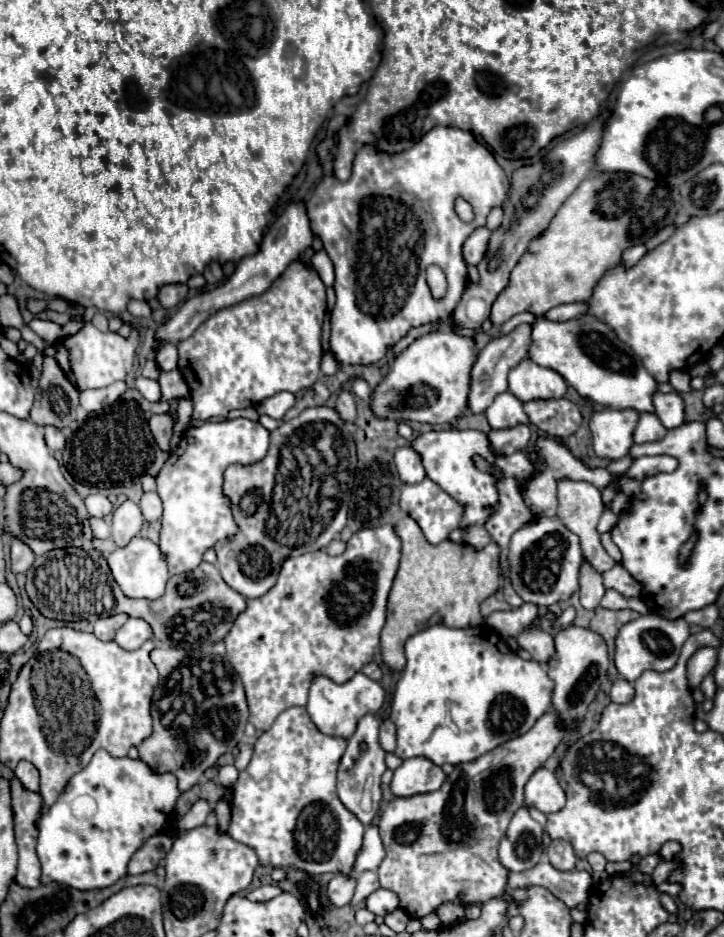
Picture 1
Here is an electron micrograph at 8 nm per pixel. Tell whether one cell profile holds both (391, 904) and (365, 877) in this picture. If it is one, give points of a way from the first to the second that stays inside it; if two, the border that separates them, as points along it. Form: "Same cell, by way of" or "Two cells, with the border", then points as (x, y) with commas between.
Two cells, with the border (364, 905), (366, 898), (368, 898), (368, 896), (370, 896), (372, 892), (379, 890), (381, 887)

